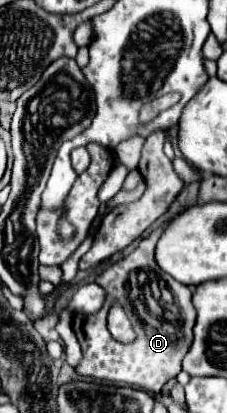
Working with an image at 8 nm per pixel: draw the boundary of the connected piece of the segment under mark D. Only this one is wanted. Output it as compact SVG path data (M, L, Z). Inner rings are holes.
M172 219L164 221L146 239L142 239L140 245L128 257L110 265L102 275L96 277L96 283L106 291L104 307L94 315L86 315L86 313L76 315L72 321L72 329L84 353L84 359L76 369L80 375L108 381L114 386L134 387L158 393L170 379L174 379L180 373L182 359L192 343L196 307L192 303L190 287L166 275L158 267L154 257L156 243L170 221ZM114 301L122 303L136 329L138 337L134 343L128 345L118 343L116 339L112 339L112 335L106 329L106 317Z

